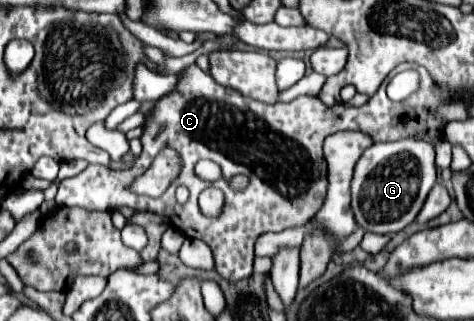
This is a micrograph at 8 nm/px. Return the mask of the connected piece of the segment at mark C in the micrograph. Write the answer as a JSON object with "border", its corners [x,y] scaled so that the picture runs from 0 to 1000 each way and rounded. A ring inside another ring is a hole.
{"border":[[[403,199],[386,218],[373,274],[348,293],[327,336],[310,355],[302,386],[302,480],[268,530],[238,530],[209,511],[188,511],[171,542],[124,567],[116,629],[124,642],[171,642],[184,654],[243,654],[272,642],[285,660],[323,660],[348,673],[361,704],[382,717],[395,741],[428,748],[454,804],[458,847],[483,872],[508,872],[534,847],[534,760],[555,723],[593,723],[648,698],[681,642],[690,598],[690,530],[681,542],[681,436],[694,417],[719,405],[757,405],[778,417],[791,442],[842,436],[850,424],[884,424],[918,442],[935,424],[943,380],[918,368],[918,343],[930,324],[930,287],[918,274],[909,237],[888,218],[884,280],[850,318],[825,318],[812,293],[821,249],[846,218],[829,218],[804,262],[791,299],[783,299],[757,336],[728,336],[724,324],[686,330],[665,299],[631,299],[614,318],[555,324],[508,299],[492,274],[458,262],[437,224]],[[357,449],[390,505],[382,548],[357,579],[340,617],[281,604],[276,567],[302,542],[323,492]],[[424,492],[441,492],[466,517],[470,548],[454,567],[432,567],[411,542],[411,511]],[[492,542],[525,542],[525,586],[517,598],[492,598],[479,561]],[[390,573],[403,598],[395,636],[373,642],[369,586]],[[437,579],[454,579],[475,604],[475,642],[458,679],[428,673],[416,636],[416,611]]]}

